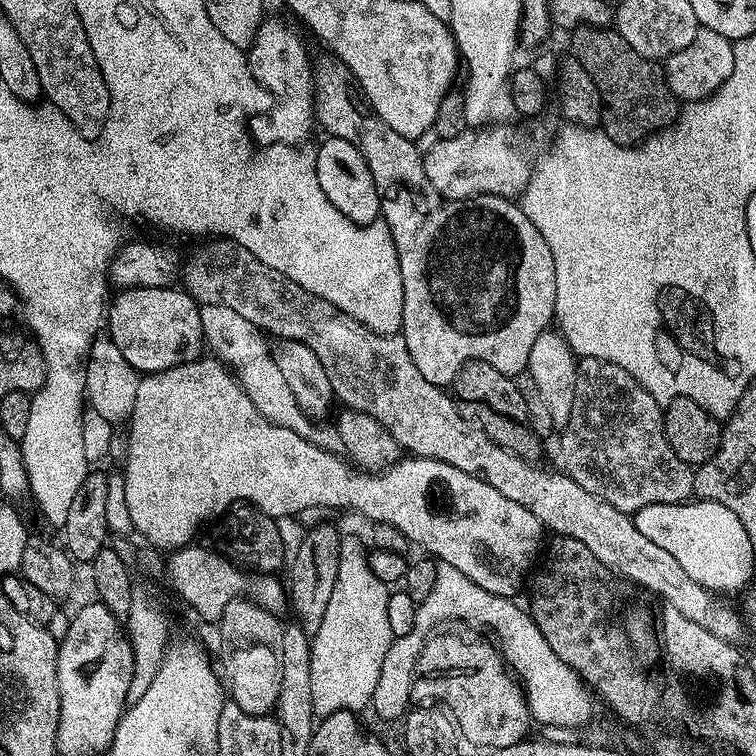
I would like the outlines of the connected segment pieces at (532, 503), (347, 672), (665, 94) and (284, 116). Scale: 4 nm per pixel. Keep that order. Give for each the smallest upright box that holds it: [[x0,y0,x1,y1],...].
[[186,238,746,642],[310,535,394,718],[571,26,678,146],[246,19,314,146]]

